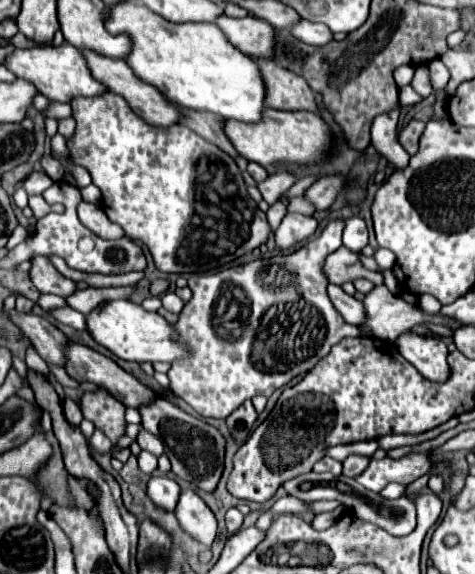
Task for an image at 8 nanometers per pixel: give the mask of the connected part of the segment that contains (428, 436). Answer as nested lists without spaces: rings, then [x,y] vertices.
[[[451,418],[444,424],[427,432],[422,432],[422,434],[388,434],[378,440],[378,446],[382,450],[390,450],[390,448],[398,448],[398,446],[416,446],[416,444],[422,444],[422,442],[436,438],[441,433],[454,428],[459,423],[458,418]]]

